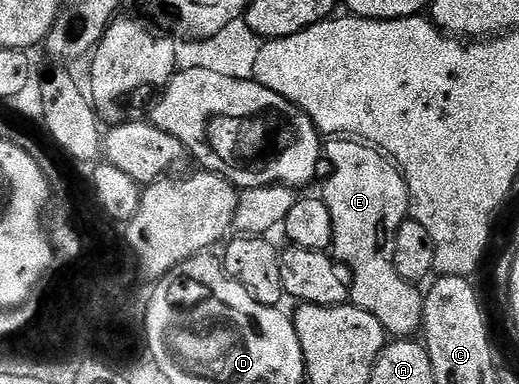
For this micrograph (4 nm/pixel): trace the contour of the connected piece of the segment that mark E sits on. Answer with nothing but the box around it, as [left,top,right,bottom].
[323,136,425,340]

